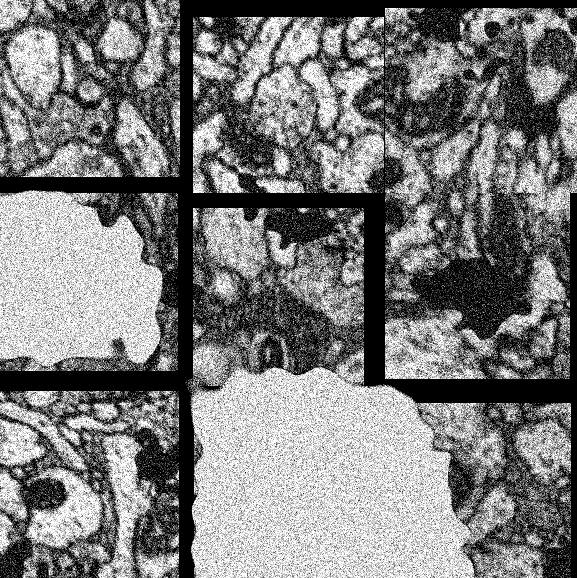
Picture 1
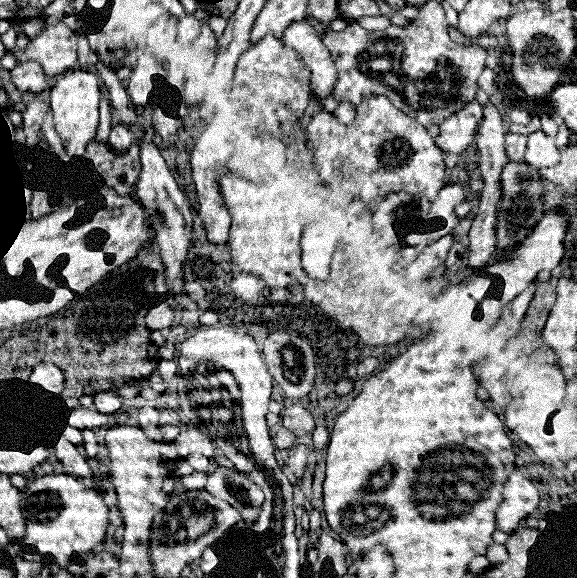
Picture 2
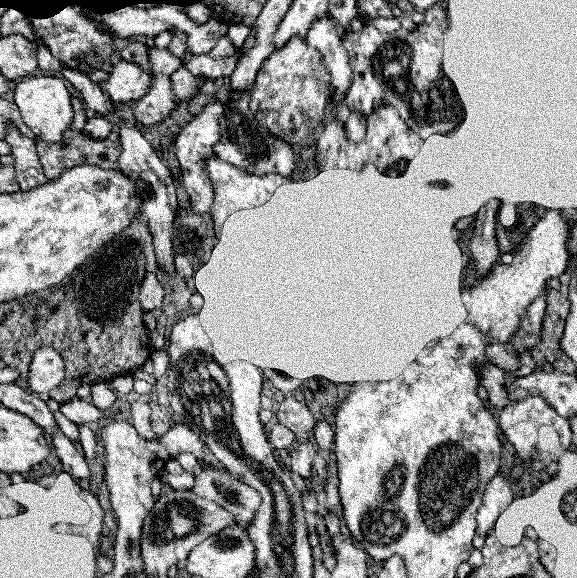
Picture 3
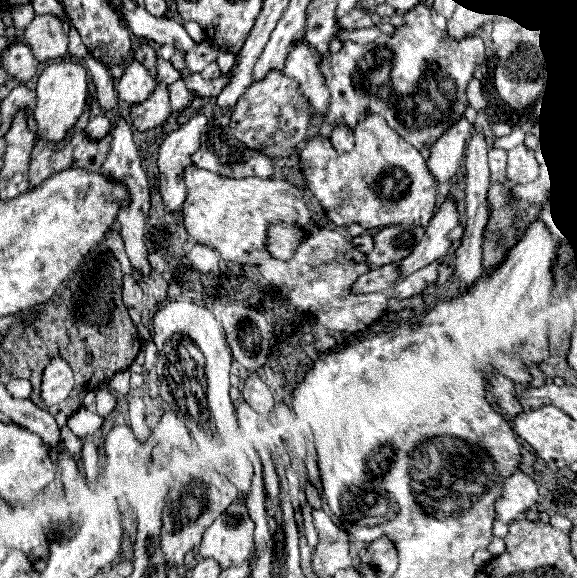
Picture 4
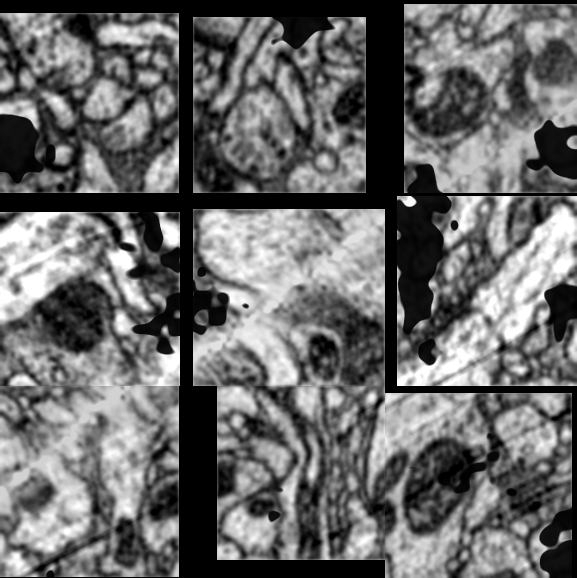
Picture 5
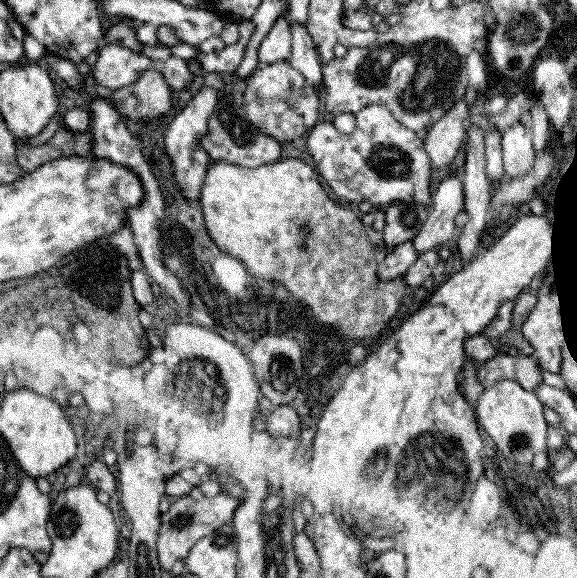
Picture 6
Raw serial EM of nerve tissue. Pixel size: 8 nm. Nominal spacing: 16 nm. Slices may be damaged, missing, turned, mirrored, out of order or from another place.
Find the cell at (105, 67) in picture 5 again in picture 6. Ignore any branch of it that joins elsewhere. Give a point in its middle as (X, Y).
(122, 34)

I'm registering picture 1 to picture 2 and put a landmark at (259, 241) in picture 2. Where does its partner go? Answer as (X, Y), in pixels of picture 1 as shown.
(230, 229)

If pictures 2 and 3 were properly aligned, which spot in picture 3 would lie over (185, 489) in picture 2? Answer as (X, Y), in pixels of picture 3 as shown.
(172, 489)

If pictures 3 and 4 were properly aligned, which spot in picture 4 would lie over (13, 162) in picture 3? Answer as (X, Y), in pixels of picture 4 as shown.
(2, 165)

